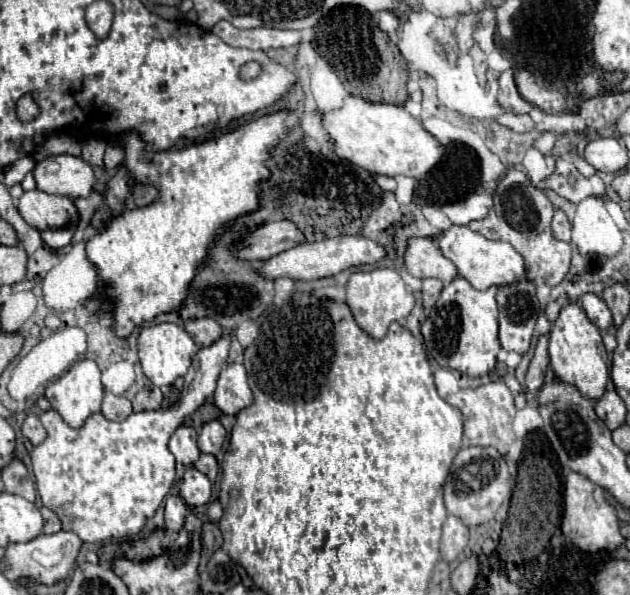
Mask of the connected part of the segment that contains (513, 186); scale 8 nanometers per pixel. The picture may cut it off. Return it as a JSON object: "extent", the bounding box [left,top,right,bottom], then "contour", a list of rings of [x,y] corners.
{"extent":[468,168,572,286],"contour":[[[510,168],[494,190],[494,206],[488,212],[488,216],[484,220],[470,222],[468,228],[490,240],[504,240],[512,244],[526,262],[528,280],[556,286],[568,274],[572,248],[570,244],[552,238],[552,232],[550,232],[552,216],[554,216],[554,208],[548,196],[542,190],[534,188],[524,172]]]}

